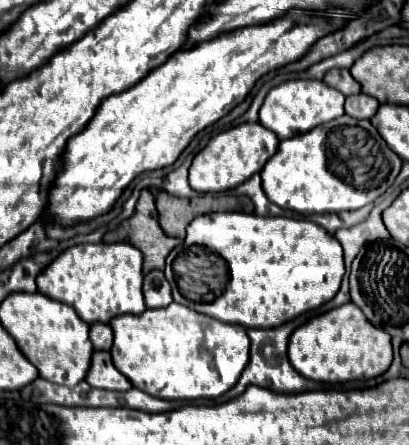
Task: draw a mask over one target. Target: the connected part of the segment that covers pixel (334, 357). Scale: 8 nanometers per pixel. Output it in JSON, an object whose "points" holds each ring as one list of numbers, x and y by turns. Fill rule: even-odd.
{"points":[[349,301,327,313,315,315,297,327,289,341,289,361,303,377,313,381,337,383,349,379,369,379,389,369,393,361,391,337,367,321,361,309]]}

